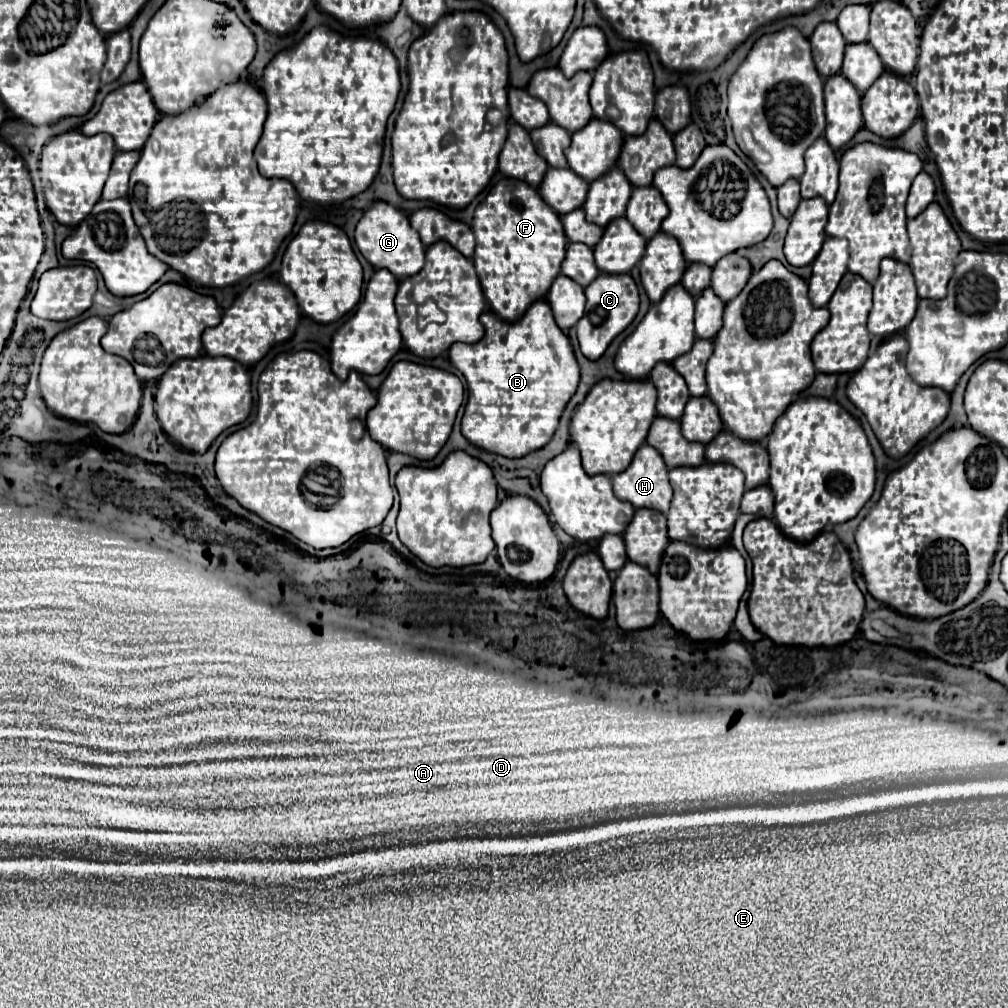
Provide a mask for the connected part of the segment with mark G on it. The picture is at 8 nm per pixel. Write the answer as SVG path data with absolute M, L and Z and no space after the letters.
M374 202L372 208L364 212L364 216L356 226L354 242L362 252L362 256L374 268L386 268L396 278L414 276L424 266L424 244L420 242L420 236L416 234L416 230L412 230L408 216L388 202Z

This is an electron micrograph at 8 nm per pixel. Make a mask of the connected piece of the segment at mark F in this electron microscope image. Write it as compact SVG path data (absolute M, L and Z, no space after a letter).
M502 178L496 186L492 186L486 200L478 204L471 228L476 236L476 252L472 260L476 266L484 296L488 298L490 306L496 310L496 314L502 320L506 322L520 320L532 302L546 298L554 278L560 274L560 264L564 260L566 244L568 244L560 216L540 198L536 188L514 178Z

